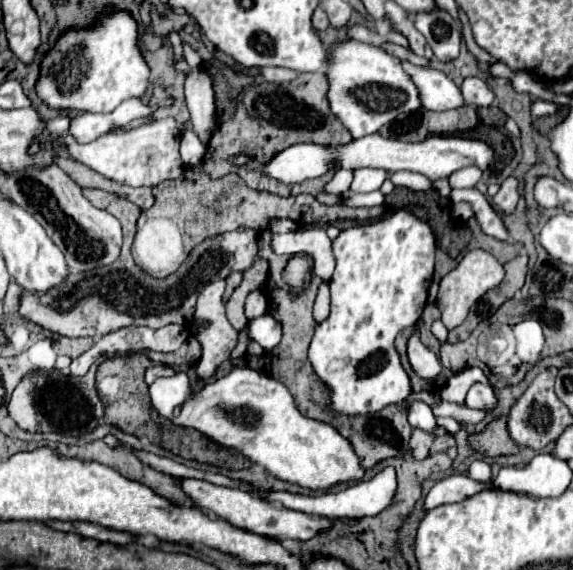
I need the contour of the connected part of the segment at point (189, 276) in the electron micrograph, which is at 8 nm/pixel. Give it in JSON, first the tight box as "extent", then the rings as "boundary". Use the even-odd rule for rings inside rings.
{"extent":[19,188,259,338],"boundary":[[[85,188],[83,194],[93,206],[99,206],[121,220],[123,246],[121,246],[119,262],[113,262],[107,268],[99,268],[91,276],[87,276],[87,272],[83,274],[71,272],[67,282],[63,282],[63,286],[55,286],[55,290],[51,290],[51,294],[45,294],[43,298],[23,292],[19,314],[55,334],[101,338],[125,326],[149,326],[149,328],[163,328],[167,324],[189,326],[195,314],[197,288],[203,288],[213,280],[227,278],[235,270],[245,272],[259,258],[257,232],[253,228],[241,226],[237,230],[203,240],[191,250],[191,254],[179,266],[177,272],[157,280],[145,274],[143,270],[139,270],[139,266],[135,266],[131,258],[131,244],[137,230],[137,218],[141,214],[141,208],[121,196],[103,190]]]}

